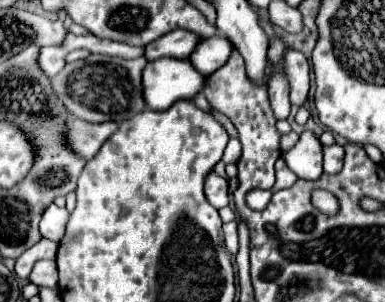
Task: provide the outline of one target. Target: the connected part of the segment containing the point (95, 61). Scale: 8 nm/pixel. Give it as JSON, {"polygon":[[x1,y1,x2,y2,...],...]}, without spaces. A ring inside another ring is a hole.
{"polygon":[[92,54,86,60,70,62,60,74,52,78,52,88,58,100,80,120,86,122,124,122,134,114,146,110,142,96,142,70,148,64,146,58,124,60,102,54]]}

